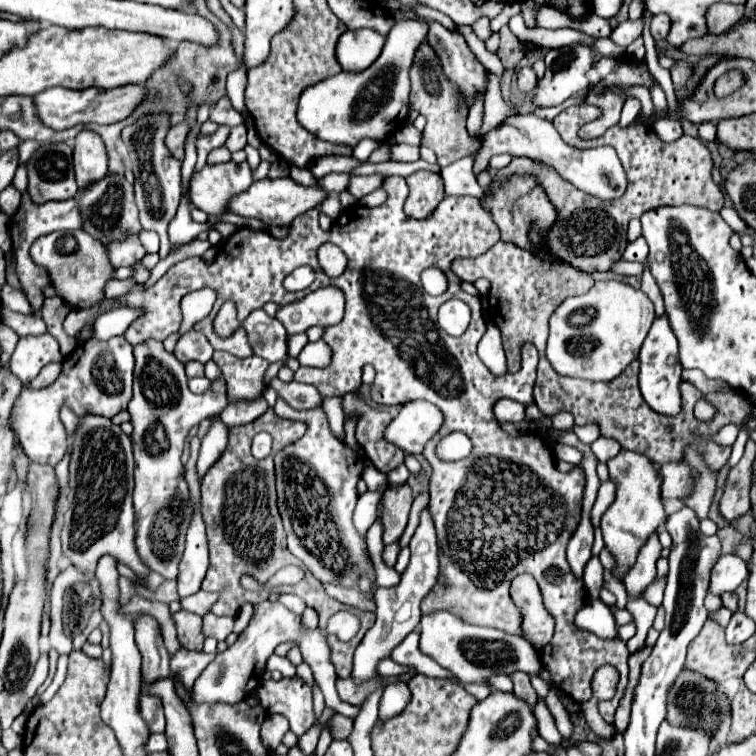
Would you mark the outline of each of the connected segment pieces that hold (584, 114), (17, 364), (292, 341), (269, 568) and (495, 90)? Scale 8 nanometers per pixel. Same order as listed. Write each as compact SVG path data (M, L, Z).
M576 104L576 106L570 106L564 112L560 112L554 118L554 126L560 132L560 136L562 136L564 142L572 147L580 148L584 140L578 138L578 130L582 128L582 124L598 118L598 114L600 114L600 110L596 106Z
M50 334L24 336L18 340L18 346L10 358L10 370L22 380L22 384L28 384L38 376L42 366L60 360L62 354L56 338Z
M302 332L302 334L292 334L292 336L288 336L288 354L290 354L292 358L296 358L296 356L300 354L300 350L306 346L306 342L308 342L308 338L306 338L304 332Z
M268 408L260 418L256 418L248 428L228 428L228 446L222 452L222 456L208 468L208 472L202 478L202 518L206 524L206 534L208 534L208 544L210 544L210 568L206 572L206 578L202 582L204 590L214 590L220 592L220 598L214 606L214 614L224 614L224 616L236 616L240 606L246 602L260 602L264 600L264 594L260 592L248 592L240 588L240 576L242 574L252 574L260 584L266 584L268 578L278 572L280 568L288 564L298 564L302 568L302 562L290 554L286 548L286 534L282 528L282 522L278 518L278 508L276 508L276 488L274 488L274 462L272 460L256 460L250 454L250 442L252 436L258 432L268 432L274 438L272 454L282 450L284 446L296 442L298 438L304 436L306 426L302 422L290 422L282 420L276 416L272 408Z
M486 70L484 124L482 124L482 132L480 134L486 134L488 130L492 130L494 126L498 126L510 114L516 114L516 110L514 110L514 106L506 106L504 104L502 96L500 96L500 80L498 80L498 76L494 76L490 70Z

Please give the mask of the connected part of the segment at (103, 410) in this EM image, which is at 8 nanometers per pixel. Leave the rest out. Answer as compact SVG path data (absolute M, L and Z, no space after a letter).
M114 336L108 342L102 342L98 338L80 342L76 350L66 358L64 370L54 384L42 390L22 388L14 404L12 426L20 438L26 456L36 464L56 466L68 450L66 430L58 418L60 406L72 408L76 416L98 414L112 418L118 412L126 410L132 398L132 374L134 374L132 346L122 336Z

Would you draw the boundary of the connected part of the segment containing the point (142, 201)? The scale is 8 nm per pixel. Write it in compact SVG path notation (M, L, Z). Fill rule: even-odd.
M164 114L156 116L144 116L134 126L126 126L122 130L122 140L128 146L130 160L132 160L132 172L136 176L134 194L136 194L136 206L140 210L140 224L144 230L154 230L160 236L160 258L166 258L170 252L168 242L168 224L176 216L180 198L182 198L182 180L180 180L180 162L170 158L170 152L164 146L166 130L170 128L170 118Z

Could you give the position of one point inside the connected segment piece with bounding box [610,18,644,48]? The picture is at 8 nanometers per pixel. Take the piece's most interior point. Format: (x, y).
(627, 32)

